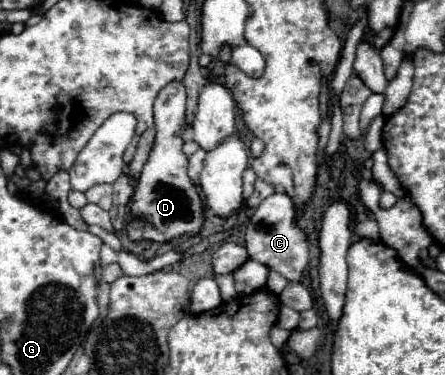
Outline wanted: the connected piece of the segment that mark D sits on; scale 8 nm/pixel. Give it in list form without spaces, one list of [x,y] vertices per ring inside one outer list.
[[[169,83],[159,91],[155,99],[155,143],[149,159],[135,183],[133,199],[129,205],[131,221],[127,223],[127,235],[131,241],[155,241],[167,243],[183,235],[199,235],[205,223],[205,203],[199,197],[197,185],[187,175],[187,155],[183,153],[183,129],[185,123],[185,87],[183,83]]]

